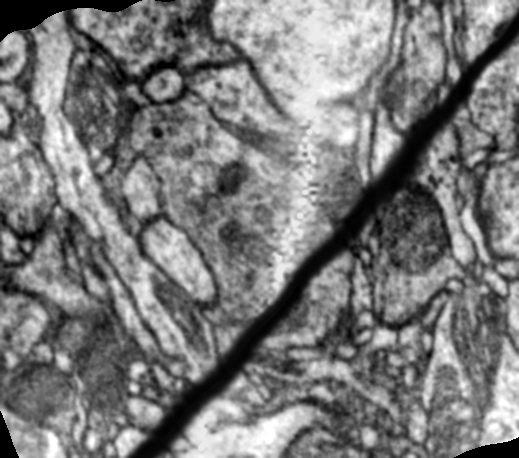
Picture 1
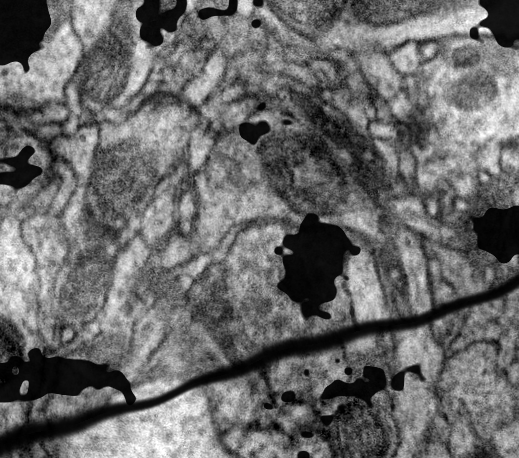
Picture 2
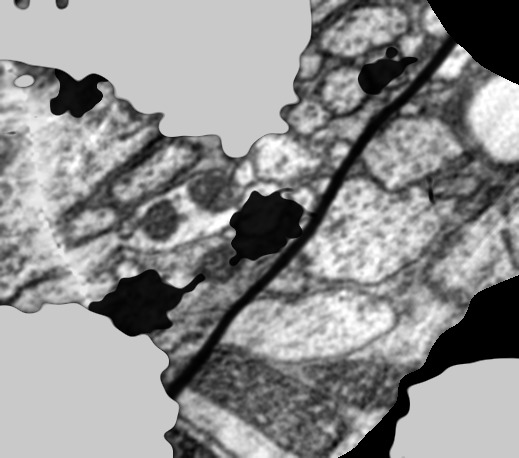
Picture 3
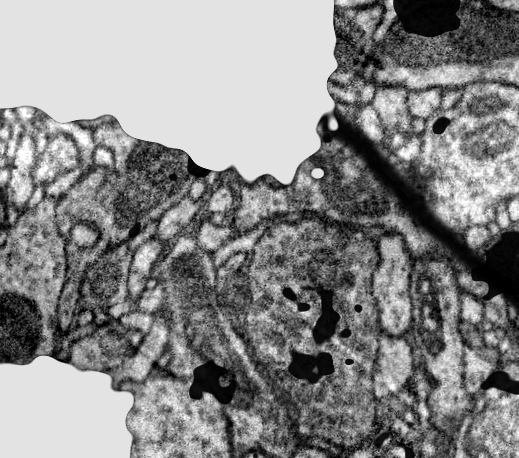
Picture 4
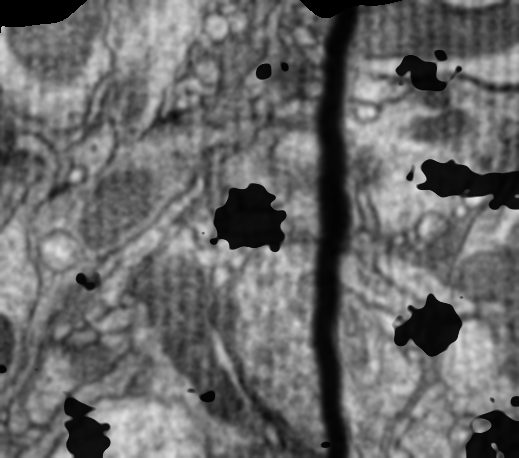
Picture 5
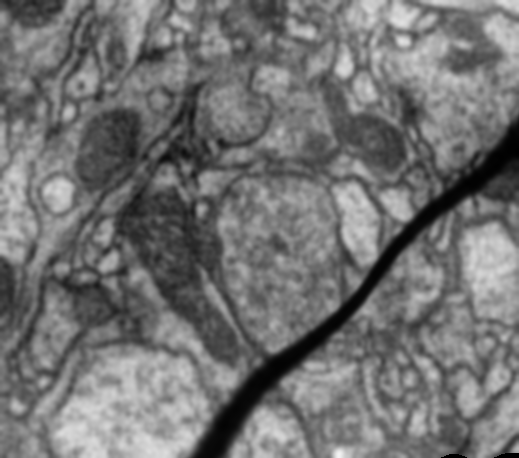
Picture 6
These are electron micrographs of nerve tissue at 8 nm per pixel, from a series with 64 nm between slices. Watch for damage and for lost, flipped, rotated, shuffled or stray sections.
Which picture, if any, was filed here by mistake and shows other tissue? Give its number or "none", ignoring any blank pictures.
3

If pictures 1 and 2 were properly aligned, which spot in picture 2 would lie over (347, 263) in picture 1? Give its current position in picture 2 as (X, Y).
(203, 172)

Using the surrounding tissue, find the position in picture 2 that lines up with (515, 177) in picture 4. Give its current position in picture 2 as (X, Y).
(501, 125)

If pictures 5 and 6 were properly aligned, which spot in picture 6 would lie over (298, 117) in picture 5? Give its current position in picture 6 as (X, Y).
(270, 49)

